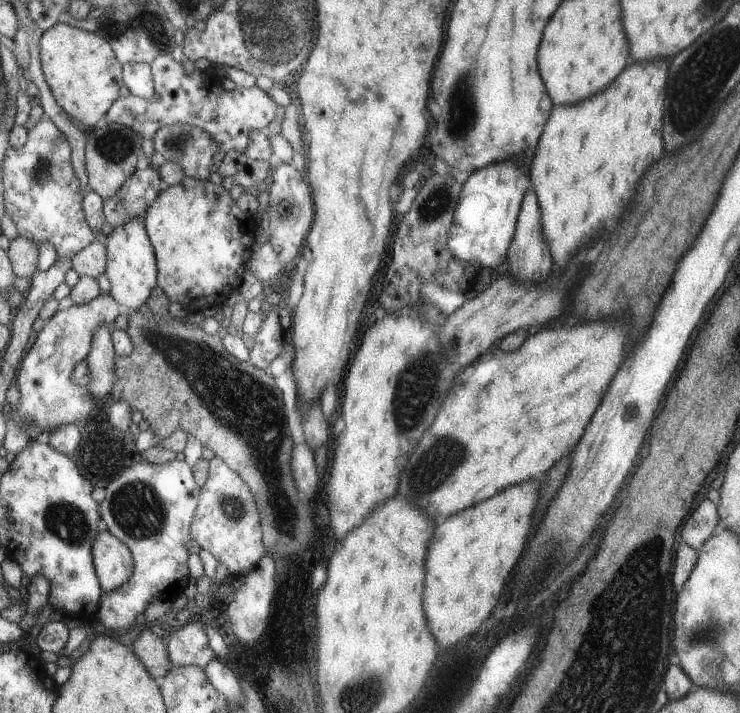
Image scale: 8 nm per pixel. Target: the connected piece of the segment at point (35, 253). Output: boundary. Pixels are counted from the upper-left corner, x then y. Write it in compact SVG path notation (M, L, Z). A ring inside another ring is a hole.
M19 236L11 240L7 255L16 277L31 278L38 271L39 245L32 239Z

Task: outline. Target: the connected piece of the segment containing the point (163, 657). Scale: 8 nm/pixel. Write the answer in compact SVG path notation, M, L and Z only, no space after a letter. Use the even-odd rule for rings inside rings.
M142 629L140 636L134 642L133 650L143 661L152 678L162 680L162 676L166 676L166 670L168 670L168 664L170 664L168 658L171 658L171 656L166 654L164 642L158 636L154 636L150 629Z

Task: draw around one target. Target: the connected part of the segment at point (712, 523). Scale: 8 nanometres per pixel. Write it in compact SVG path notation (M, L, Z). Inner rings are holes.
M706 497L680 525L682 543L699 550L702 544L712 536L718 521L717 504Z

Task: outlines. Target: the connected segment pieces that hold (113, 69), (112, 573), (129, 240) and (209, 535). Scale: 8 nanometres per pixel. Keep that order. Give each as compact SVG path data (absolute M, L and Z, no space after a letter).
M60 19L40 38L41 69L58 106L77 124L92 126L119 100L123 63L114 56L110 41L101 35L76 28Z
M108 529L103 530L92 546L96 574L103 592L112 592L128 582L135 572L135 559L127 543L123 543Z
M132 218L124 226L114 228L107 236L105 246L107 254L105 274L111 282L112 297L123 310L138 310L151 296L152 289L157 286L155 248L147 233L146 223Z
M219 456L209 460L208 477L203 485L203 496L199 501L195 520L192 521L191 536L234 576L248 575L266 552L262 518L255 495L239 471L232 470Z

